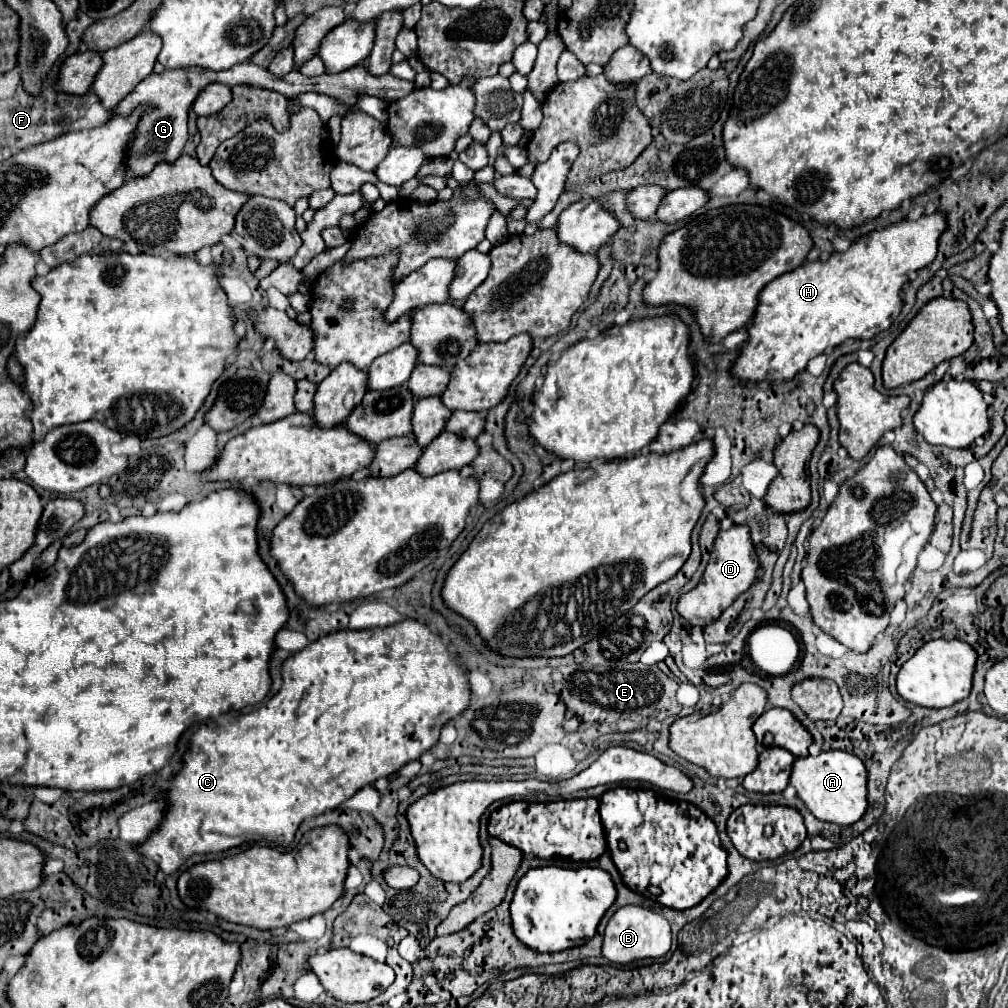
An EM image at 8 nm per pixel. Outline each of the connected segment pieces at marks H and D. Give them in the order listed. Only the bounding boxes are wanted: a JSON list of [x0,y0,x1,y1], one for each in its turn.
[[730,214,942,382],[676,526,760,626]]

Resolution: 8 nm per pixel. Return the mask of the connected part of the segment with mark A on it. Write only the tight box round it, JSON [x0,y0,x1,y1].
[790,750,868,826]

